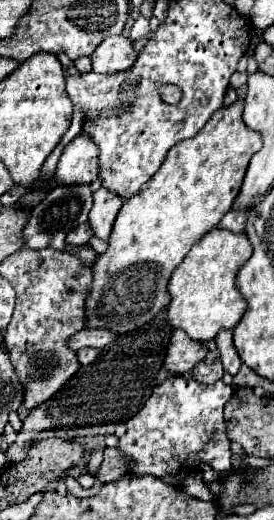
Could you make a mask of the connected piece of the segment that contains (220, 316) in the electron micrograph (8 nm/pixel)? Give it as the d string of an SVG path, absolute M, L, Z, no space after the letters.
M212 228L210 232L206 232L186 254L186 260L170 276L168 292L172 300L168 304L168 320L172 320L172 326L182 328L192 340L198 340L198 342L214 340L214 336L224 328L234 330L246 312L246 300L236 288L236 274L248 262L250 256L252 256L252 244L244 232L234 234L222 228Z

